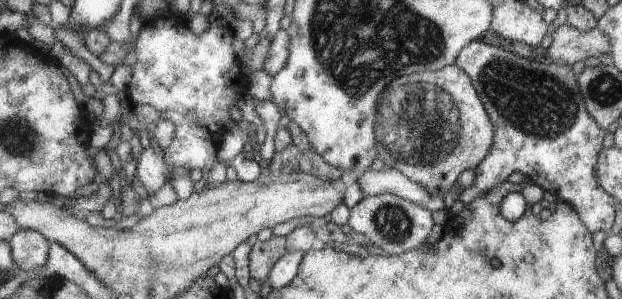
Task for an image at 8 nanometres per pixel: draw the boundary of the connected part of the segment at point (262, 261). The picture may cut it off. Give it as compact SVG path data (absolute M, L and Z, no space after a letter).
M272 235L266 241L257 241L249 254L249 275L263 283L286 252L286 236Z

